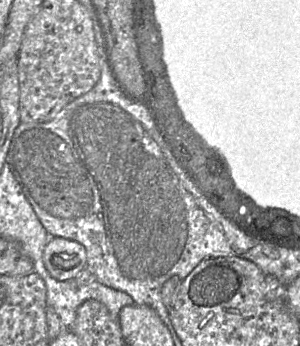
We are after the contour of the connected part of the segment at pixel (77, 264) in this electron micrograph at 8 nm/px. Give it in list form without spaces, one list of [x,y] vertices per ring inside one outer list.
[[[50,237],[43,249],[42,260],[53,278],[74,279],[86,267],[86,249],[77,241]]]

